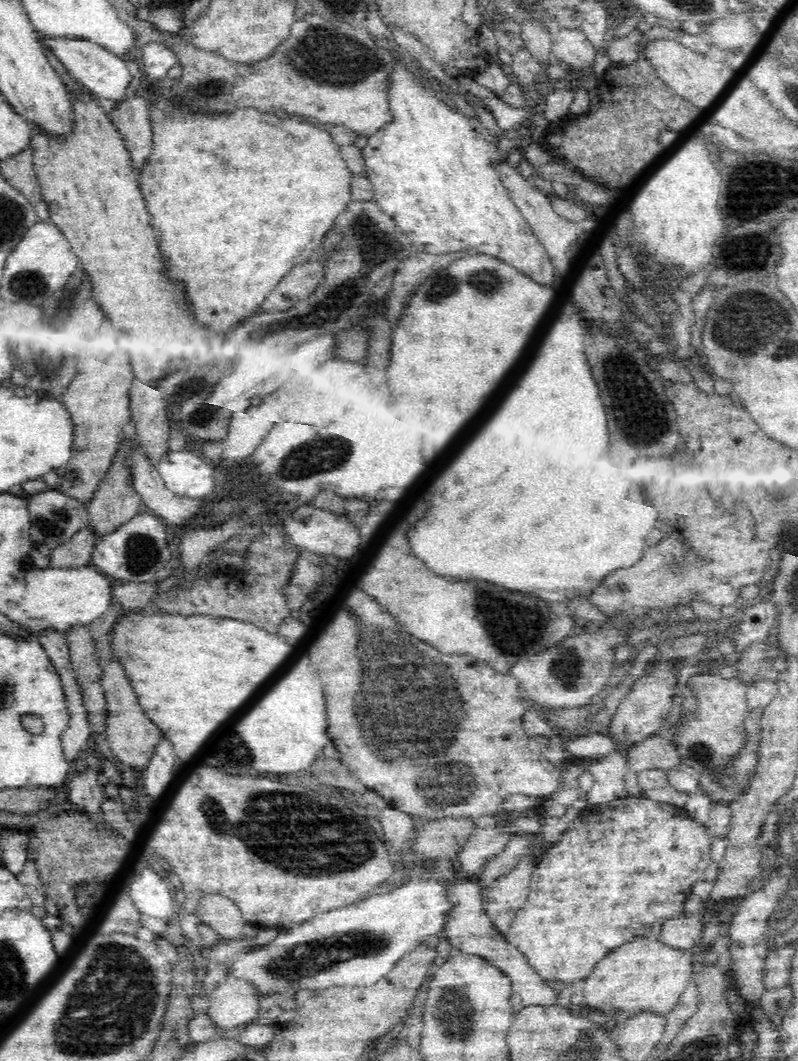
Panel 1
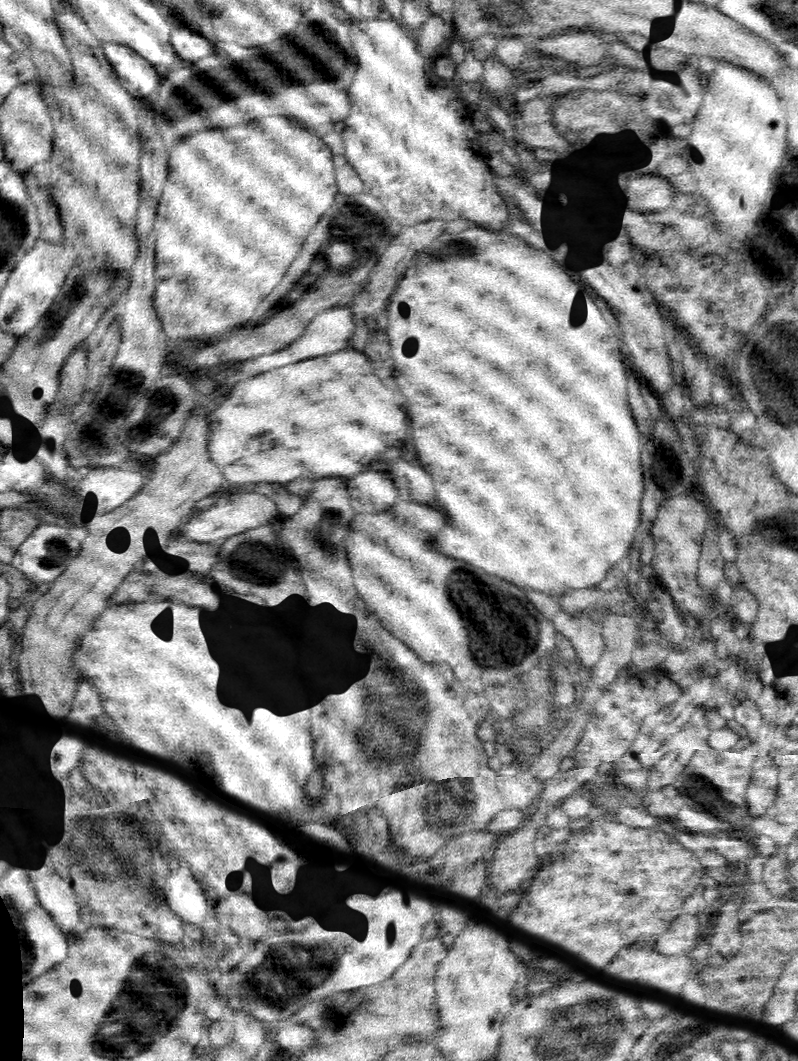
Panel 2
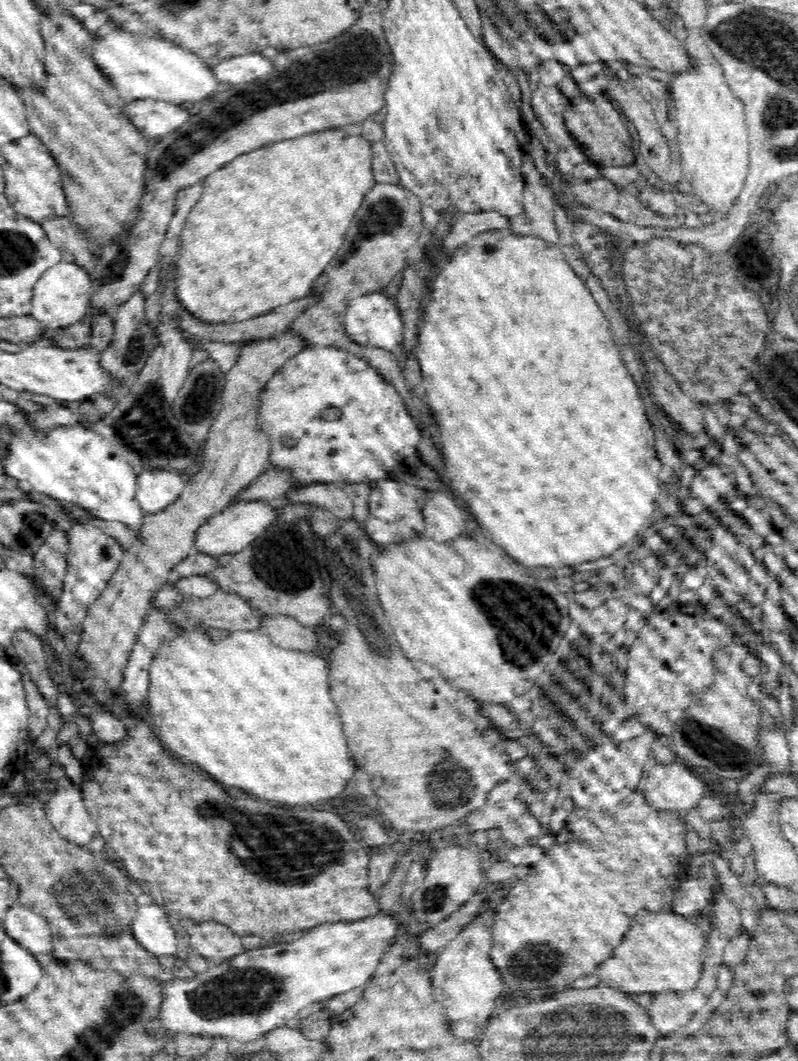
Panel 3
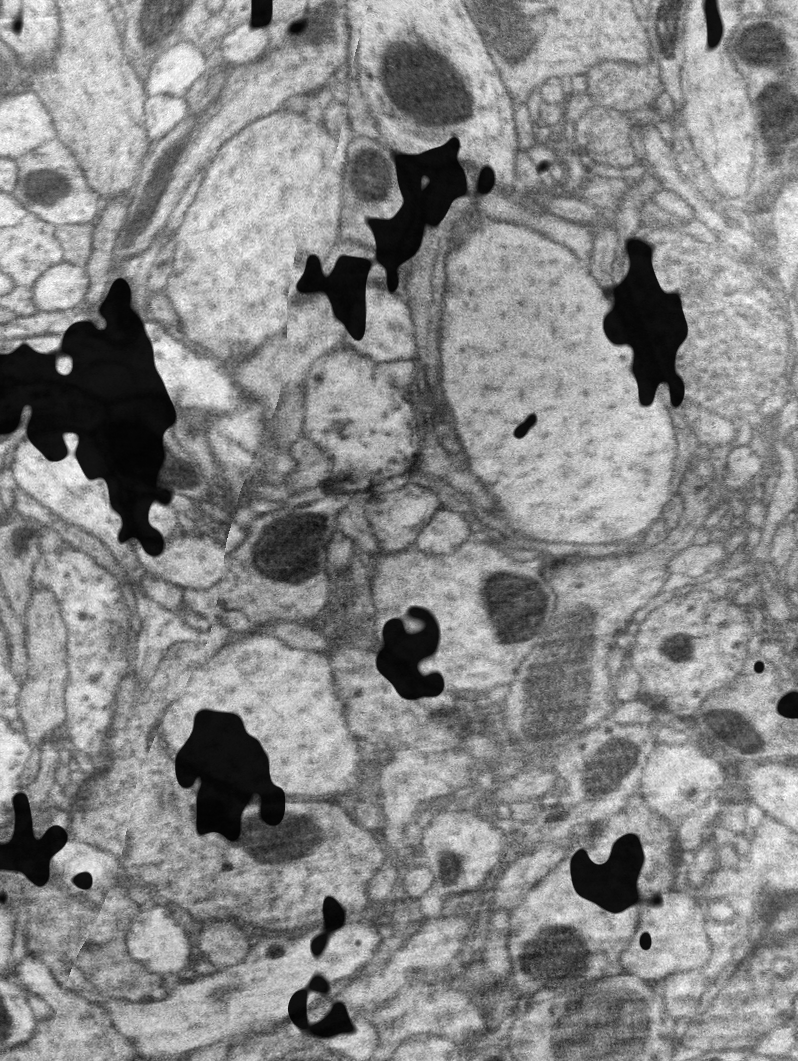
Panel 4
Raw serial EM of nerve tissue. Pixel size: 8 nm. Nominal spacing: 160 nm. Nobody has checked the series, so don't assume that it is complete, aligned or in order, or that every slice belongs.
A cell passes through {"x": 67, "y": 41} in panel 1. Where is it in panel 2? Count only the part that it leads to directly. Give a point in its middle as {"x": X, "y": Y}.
{"x": 139, "y": 77}

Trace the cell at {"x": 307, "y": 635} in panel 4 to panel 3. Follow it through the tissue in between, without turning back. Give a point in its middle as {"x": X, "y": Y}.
{"x": 284, "y": 632}

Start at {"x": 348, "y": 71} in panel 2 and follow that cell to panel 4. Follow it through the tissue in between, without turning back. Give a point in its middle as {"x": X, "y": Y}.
{"x": 300, "y": 54}

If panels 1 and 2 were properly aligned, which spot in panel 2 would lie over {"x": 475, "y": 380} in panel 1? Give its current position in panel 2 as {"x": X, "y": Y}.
{"x": 461, "y": 354}

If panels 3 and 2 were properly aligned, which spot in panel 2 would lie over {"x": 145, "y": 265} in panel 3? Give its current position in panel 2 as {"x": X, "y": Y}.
{"x": 119, "y": 262}

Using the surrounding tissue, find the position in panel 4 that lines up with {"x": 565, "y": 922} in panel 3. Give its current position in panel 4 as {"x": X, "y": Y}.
{"x": 580, "y": 909}

